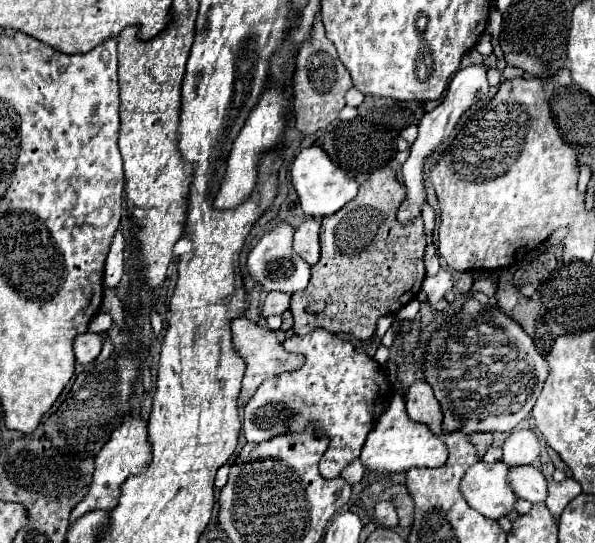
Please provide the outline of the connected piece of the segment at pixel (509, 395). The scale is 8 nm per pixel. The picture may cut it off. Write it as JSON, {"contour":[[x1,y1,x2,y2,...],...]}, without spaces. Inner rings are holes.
{"contour":[[469,297,469,299,463,303,463,307,461,307,457,313,453,313,453,315,449,317,449,321,441,323,441,327,431,335,429,345,427,345,427,353,425,353,423,369,425,369,425,381,435,387,437,399,439,399,439,403,441,403,441,409,443,409,443,429,447,432,463,429,465,435,471,435,471,433,487,433,487,431,503,431,503,433,505,433,505,431,513,431,515,427,519,427,519,425,531,415,533,403,537,401,537,395,541,393,541,387,545,385,545,379,547,379,547,375,549,375,549,363,547,363,545,355,537,351,533,339,523,331,523,327,521,327,515,319,511,319,509,315,505,315,505,313,499,309,497,299,489,299,487,305,481,305,481,303,479,303,477,299,473,299,473,297]]}

